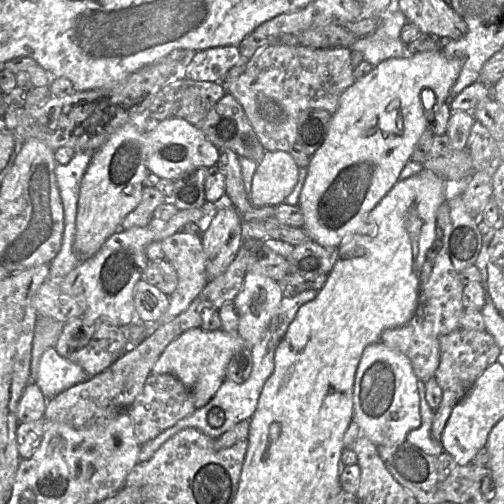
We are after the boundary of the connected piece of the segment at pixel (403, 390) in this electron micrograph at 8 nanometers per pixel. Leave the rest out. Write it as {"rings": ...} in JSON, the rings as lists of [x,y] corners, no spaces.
{"rings":[[[381,341],[363,350],[353,388],[353,421],[375,446],[402,443],[411,430],[421,425],[417,382],[412,363],[404,354]]]}

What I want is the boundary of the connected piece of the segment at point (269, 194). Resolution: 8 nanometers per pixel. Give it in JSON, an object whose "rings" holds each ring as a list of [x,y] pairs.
{"rings":[[[265,151],[252,179],[251,203],[277,206],[285,202],[299,180],[300,168],[287,151]]]}

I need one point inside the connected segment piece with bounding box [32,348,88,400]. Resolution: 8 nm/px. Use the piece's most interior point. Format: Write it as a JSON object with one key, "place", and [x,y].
{"place":[55,374]}

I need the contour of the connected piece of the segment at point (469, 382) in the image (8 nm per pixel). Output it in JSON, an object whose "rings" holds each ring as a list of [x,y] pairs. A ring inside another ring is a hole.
{"rings":[[[458,328],[440,338],[440,363],[435,378],[442,389],[442,401],[434,410],[431,436],[441,443],[441,434],[454,407],[466,395],[477,378],[498,360],[500,349],[494,337],[487,331]]]}

